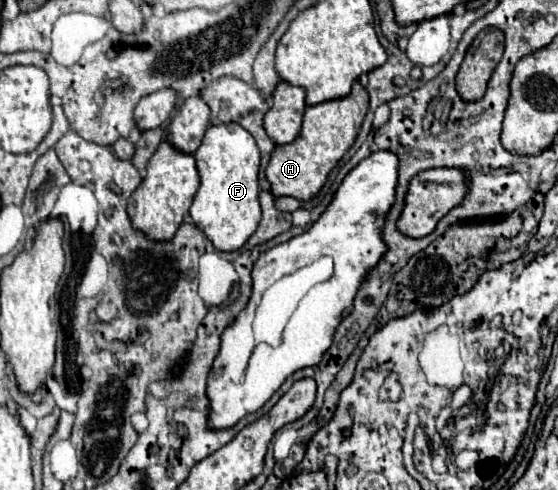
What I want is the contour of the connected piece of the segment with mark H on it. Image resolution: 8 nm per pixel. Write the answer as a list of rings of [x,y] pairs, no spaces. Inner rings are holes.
[[[354,82],[352,92],[346,98],[328,100],[306,108],[300,136],[290,144],[276,146],[270,164],[266,168],[266,178],[272,186],[272,194],[276,196],[278,210],[294,212],[300,208],[298,200],[312,200],[324,188],[332,168],[356,142],[366,112],[368,112],[368,92],[362,88],[360,82]],[[280,196],[292,196],[292,198],[280,198]]]

